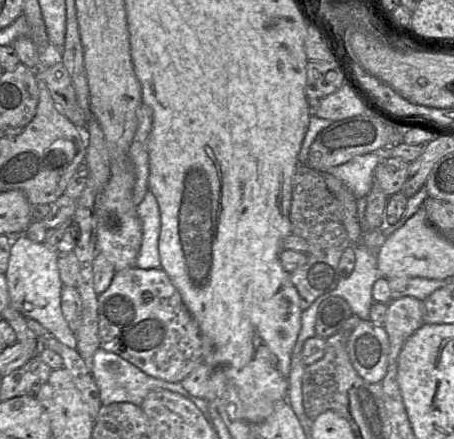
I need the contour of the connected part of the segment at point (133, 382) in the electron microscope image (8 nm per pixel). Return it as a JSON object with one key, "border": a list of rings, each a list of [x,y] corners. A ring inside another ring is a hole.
{"border":[[[98,348],[93,356],[91,374],[96,386],[99,389],[99,396],[102,405],[109,405],[115,402],[128,402],[137,406],[141,406],[146,395],[152,390],[166,389],[174,393],[178,393],[189,398],[195,405],[208,417],[208,403],[206,400],[190,395],[182,386],[181,382],[168,382],[162,379],[152,377],[135,365],[131,364],[117,354],[106,352]],[[111,363],[118,363],[119,369],[112,372]]]}

